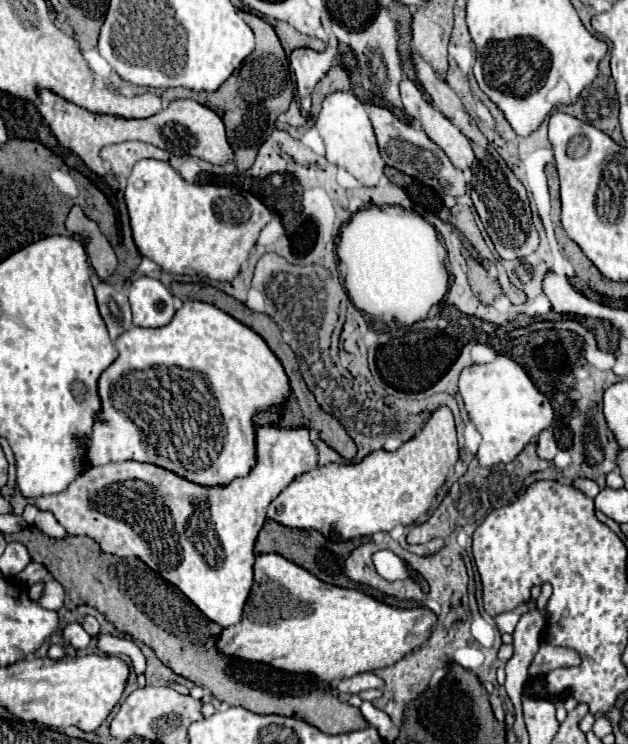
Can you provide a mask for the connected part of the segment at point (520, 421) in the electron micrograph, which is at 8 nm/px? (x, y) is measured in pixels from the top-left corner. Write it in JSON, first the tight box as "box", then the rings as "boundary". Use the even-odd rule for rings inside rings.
{"box":[460,354,554,466],"boundary":[[[496,354],[488,364],[472,364],[460,374],[460,394],[464,408],[482,434],[476,458],[482,466],[514,460],[528,442],[548,428],[554,420],[550,400],[536,390],[528,374],[506,354]]]}

